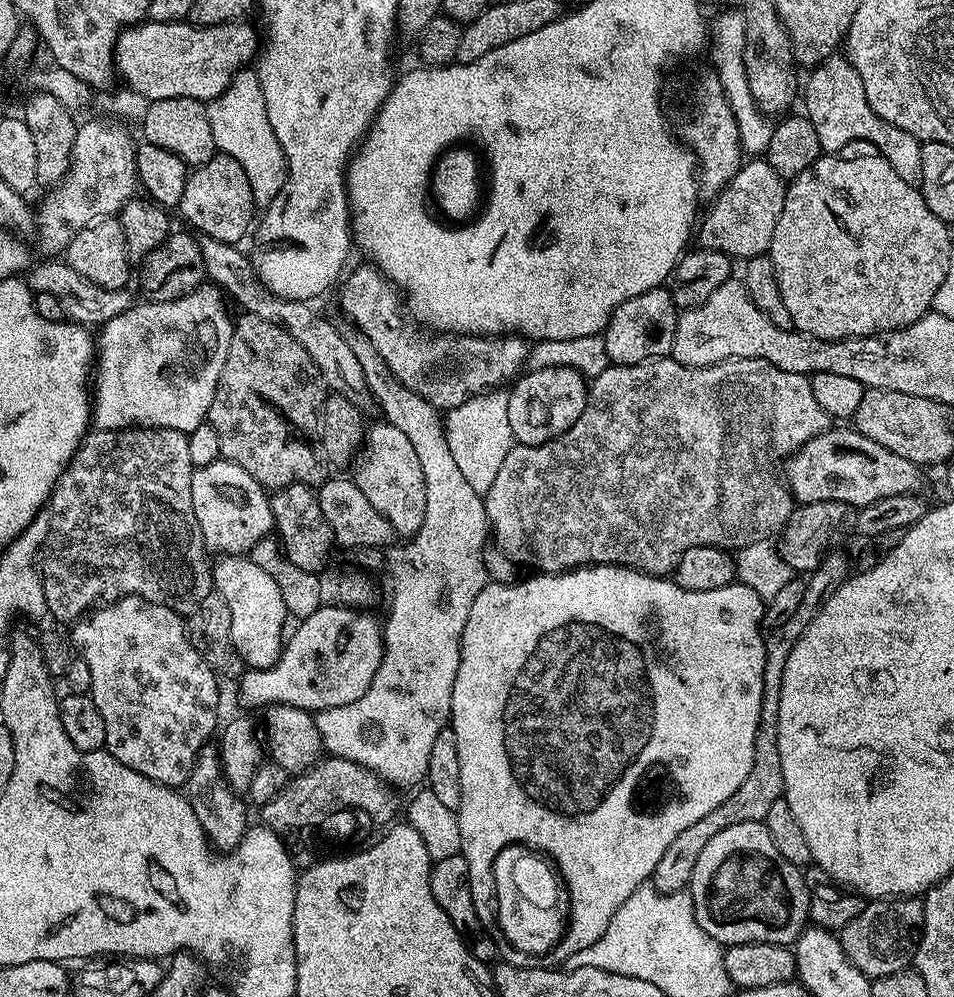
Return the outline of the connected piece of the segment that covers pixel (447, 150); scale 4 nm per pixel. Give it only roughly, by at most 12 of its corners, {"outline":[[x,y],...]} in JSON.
{"outline":[[456,136],[424,168],[428,224],[476,228],[492,208],[492,156]]}

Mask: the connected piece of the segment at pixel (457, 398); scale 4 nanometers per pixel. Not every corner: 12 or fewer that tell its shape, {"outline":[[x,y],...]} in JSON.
{"outline":[[364,262],[341,310],[437,410],[515,381],[529,341],[432,334]]}

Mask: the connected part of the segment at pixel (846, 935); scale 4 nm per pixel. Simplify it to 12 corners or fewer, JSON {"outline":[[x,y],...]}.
{"outline":[[920,896],[876,898],[838,935],[875,978],[909,967]]}

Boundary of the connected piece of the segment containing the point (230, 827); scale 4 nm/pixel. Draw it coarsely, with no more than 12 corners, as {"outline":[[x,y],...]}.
{"outline":[[219,751],[196,755],[186,795],[213,849],[227,854],[250,827]]}

